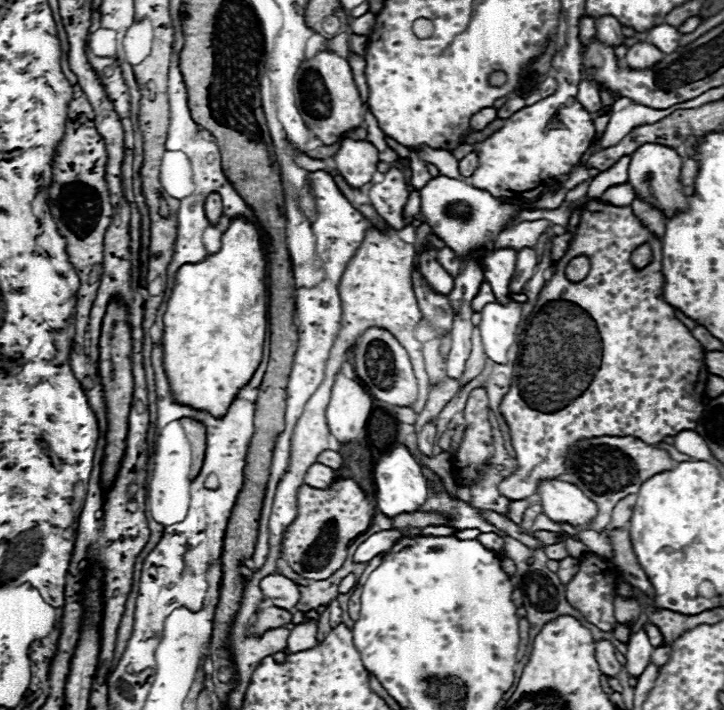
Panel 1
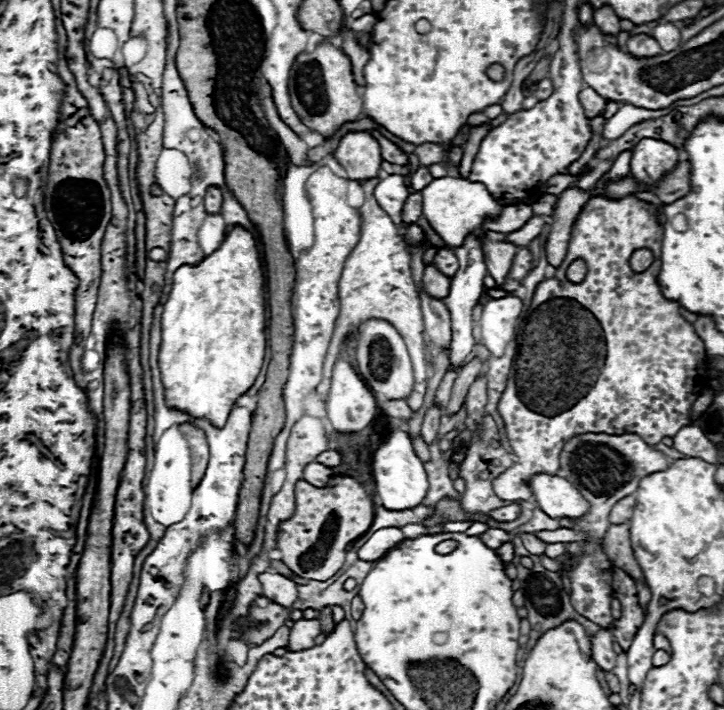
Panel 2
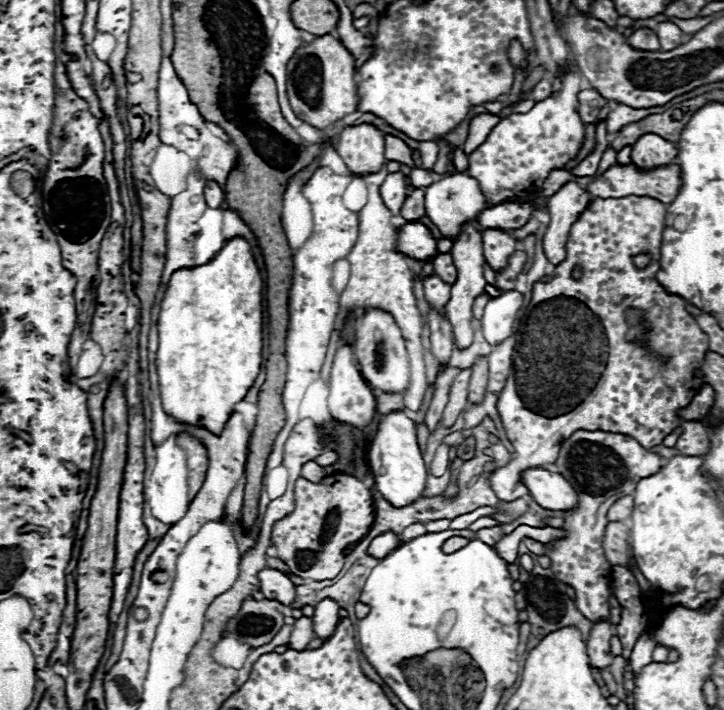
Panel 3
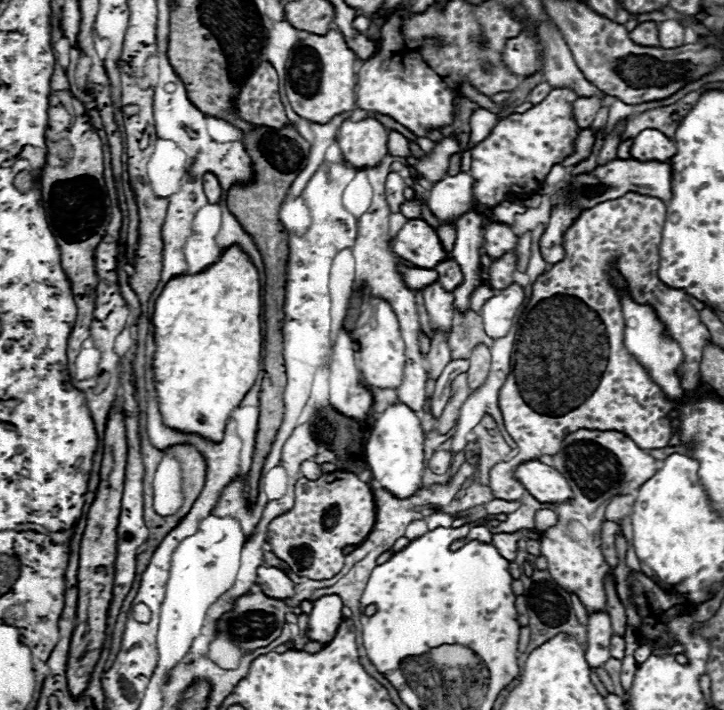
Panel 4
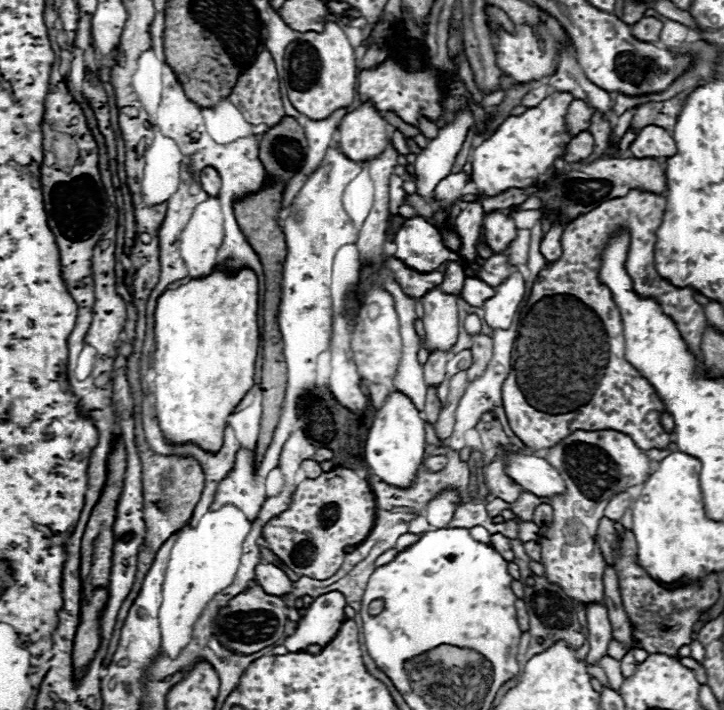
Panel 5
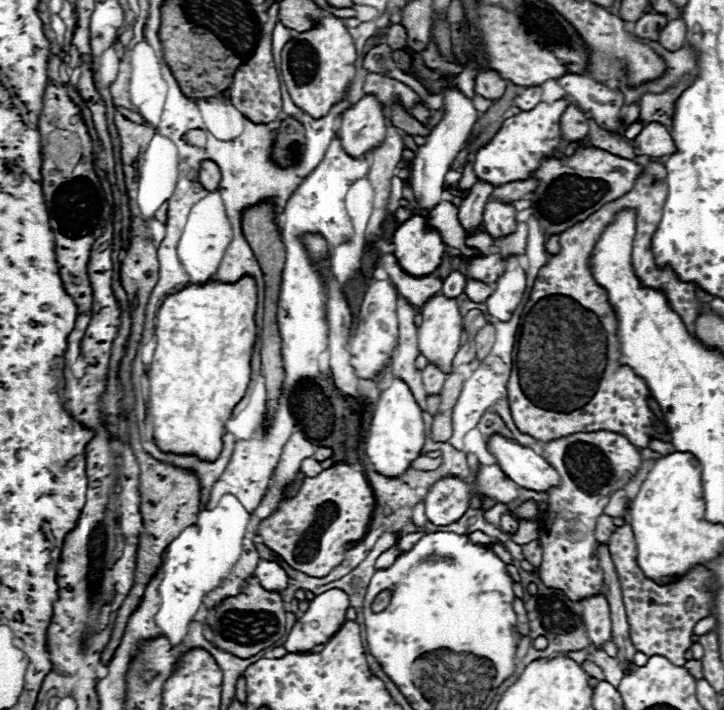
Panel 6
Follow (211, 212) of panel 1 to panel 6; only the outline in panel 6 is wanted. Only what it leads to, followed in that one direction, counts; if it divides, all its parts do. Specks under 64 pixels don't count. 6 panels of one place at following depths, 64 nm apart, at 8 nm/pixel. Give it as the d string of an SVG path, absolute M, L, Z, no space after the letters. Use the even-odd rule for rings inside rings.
M204 160L204 162L200 164L200 184L202 184L206 190L218 190L220 170L218 170L216 162Z

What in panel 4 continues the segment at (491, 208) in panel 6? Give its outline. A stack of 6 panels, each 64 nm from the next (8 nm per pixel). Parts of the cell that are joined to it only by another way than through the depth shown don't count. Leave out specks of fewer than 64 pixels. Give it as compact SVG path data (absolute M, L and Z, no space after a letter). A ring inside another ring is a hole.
M488 222L488 226L484 228L484 250L490 258L500 258L502 254L510 252L516 246L516 240L518 236L508 224Z

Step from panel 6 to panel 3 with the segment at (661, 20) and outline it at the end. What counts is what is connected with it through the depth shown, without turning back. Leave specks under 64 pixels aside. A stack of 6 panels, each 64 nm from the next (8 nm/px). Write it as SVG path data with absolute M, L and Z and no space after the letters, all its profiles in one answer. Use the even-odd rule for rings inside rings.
M640 28L634 34L630 34L628 36L628 44L634 46L636 50L660 50L658 36L650 28Z

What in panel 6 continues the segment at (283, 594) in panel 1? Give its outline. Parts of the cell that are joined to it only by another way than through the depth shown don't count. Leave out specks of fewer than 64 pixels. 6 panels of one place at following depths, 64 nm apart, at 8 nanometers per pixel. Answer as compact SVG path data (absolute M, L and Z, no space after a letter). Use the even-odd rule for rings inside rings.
M260 560L260 564L254 570L254 578L260 586L266 586L266 590L284 590L288 588L288 574L278 562Z

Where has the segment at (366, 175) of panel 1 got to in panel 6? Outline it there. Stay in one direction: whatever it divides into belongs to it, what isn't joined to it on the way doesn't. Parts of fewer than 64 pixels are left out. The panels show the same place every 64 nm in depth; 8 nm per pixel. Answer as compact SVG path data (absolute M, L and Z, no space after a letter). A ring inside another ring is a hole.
M366 94L354 106L350 106L342 114L342 126L338 130L338 138L342 148L358 158L368 150L382 144L386 134L382 104L378 104L376 96Z

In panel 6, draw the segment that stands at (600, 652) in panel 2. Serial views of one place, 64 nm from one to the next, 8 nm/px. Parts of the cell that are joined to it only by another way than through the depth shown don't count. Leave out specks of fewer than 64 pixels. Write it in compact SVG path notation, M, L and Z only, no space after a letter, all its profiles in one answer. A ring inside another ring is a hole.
M594 594L590 598L582 598L582 618L588 632L588 638L594 646L602 648L604 642L608 642L612 636L612 624L610 624L610 606L606 602L604 594Z

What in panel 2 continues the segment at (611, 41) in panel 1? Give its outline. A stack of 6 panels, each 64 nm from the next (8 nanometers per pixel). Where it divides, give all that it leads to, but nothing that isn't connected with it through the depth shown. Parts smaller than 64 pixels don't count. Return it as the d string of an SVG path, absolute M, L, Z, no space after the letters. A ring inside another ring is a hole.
M602 6L598 10L594 10L594 22L596 26L600 26L600 30L604 34L618 34L620 32L620 18L614 14L614 10L610 6Z

